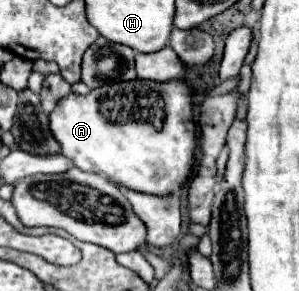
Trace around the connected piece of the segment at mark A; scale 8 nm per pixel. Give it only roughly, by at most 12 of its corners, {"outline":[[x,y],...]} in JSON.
{"outline":[[184,80],[70,92],[48,114],[76,168],[144,194],[194,170]]}

